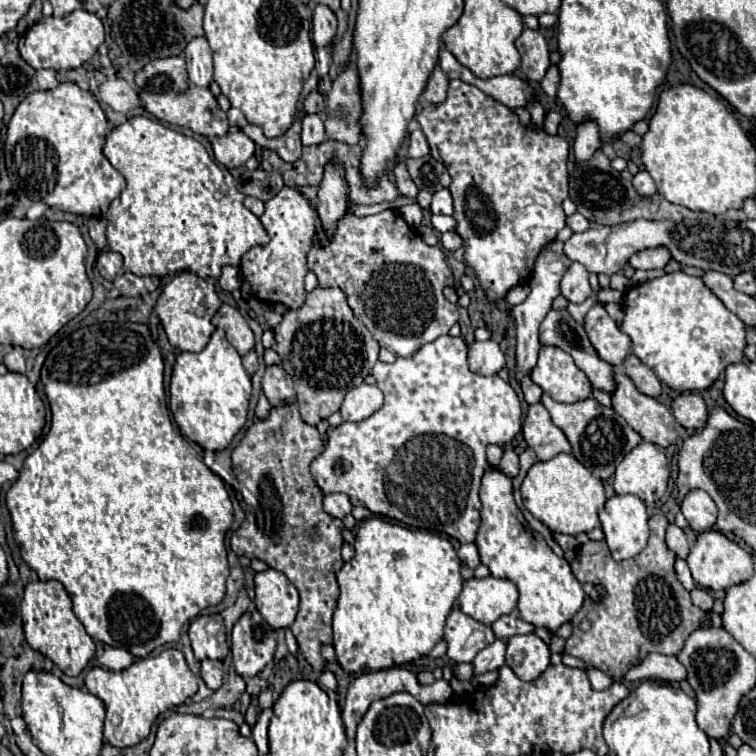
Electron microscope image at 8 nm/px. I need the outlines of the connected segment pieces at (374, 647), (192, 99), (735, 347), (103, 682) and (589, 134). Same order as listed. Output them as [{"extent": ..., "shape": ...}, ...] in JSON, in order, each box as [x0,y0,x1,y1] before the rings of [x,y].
[{"extent":[334,516,460,674],"shape":[[[372,516],[360,522],[354,542],[354,558],[336,572],[340,586],[340,598],[334,610],[334,650],[340,668],[346,674],[364,674],[372,670],[384,670],[398,664],[406,664],[428,656],[436,642],[444,636],[444,622],[450,614],[460,590],[460,558],[448,538],[414,530],[408,526],[386,522]]]},{"extent":[134,56,228,136],"shape":[[[168,56],[168,58],[156,58],[148,62],[142,70],[134,74],[134,82],[140,94],[142,108],[150,112],[154,118],[164,120],[168,124],[190,128],[196,134],[202,136],[222,136],[228,132],[228,118],[226,112],[220,110],[216,98],[208,88],[196,86],[190,82],[184,58],[182,56]]]},{"extent":[620,272,746,392],"shape":[[[684,272],[664,274],[640,286],[632,286],[622,300],[624,320],[620,330],[632,338],[632,354],[636,354],[654,374],[672,390],[694,392],[708,388],[728,364],[736,364],[744,360],[746,346],[746,326],[744,322],[732,314],[720,298],[716,298],[700,278],[688,276]]]},{"extent":[84,648,198,748],"shape":[[[174,648],[164,650],[158,656],[138,660],[122,672],[112,672],[96,666],[86,674],[84,684],[88,692],[98,696],[106,706],[104,738],[116,748],[136,746],[140,740],[144,740],[150,734],[154,720],[162,712],[178,704],[184,704],[198,690],[198,680],[188,668],[184,654]]]},{"extent":[574,120,602,162],"shape":[[[582,120],[576,124],[576,140],[574,140],[574,154],[578,162],[590,158],[602,146],[600,130],[594,120]]]}]

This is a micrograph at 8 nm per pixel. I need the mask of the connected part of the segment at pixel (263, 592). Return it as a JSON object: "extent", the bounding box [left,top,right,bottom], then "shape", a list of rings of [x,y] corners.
{"extent":[256,570,298,628],"shape":[[[278,570],[258,572],[256,608],[272,628],[288,628],[298,614],[298,590]]]}

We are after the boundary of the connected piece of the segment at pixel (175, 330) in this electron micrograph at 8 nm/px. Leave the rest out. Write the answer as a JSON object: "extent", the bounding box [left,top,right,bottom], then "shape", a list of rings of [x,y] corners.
{"extent":[156,272,222,352],"shape":[[[182,272],[182,274],[174,276],[170,284],[164,286],[164,290],[156,302],[156,312],[164,326],[166,336],[174,348],[186,350],[186,352],[200,352],[208,344],[208,340],[214,332],[214,326],[210,320],[220,306],[222,306],[222,302],[216,296],[216,288],[212,282],[200,278],[192,272]]]}

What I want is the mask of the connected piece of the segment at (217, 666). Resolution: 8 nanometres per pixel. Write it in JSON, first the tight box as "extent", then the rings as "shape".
{"extent":[200,660,222,690],"shape":[[[204,660],[202,670],[200,670],[200,678],[204,680],[204,684],[210,690],[218,690],[222,686],[222,662]]]}

